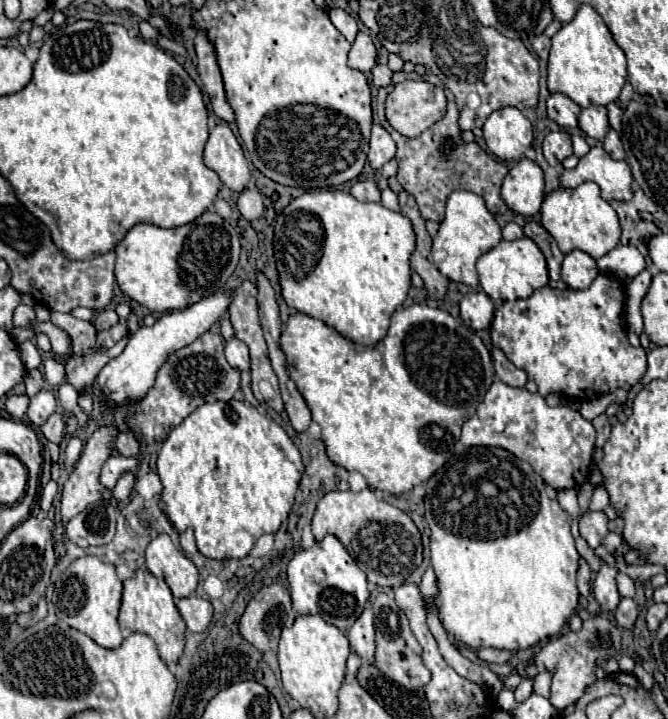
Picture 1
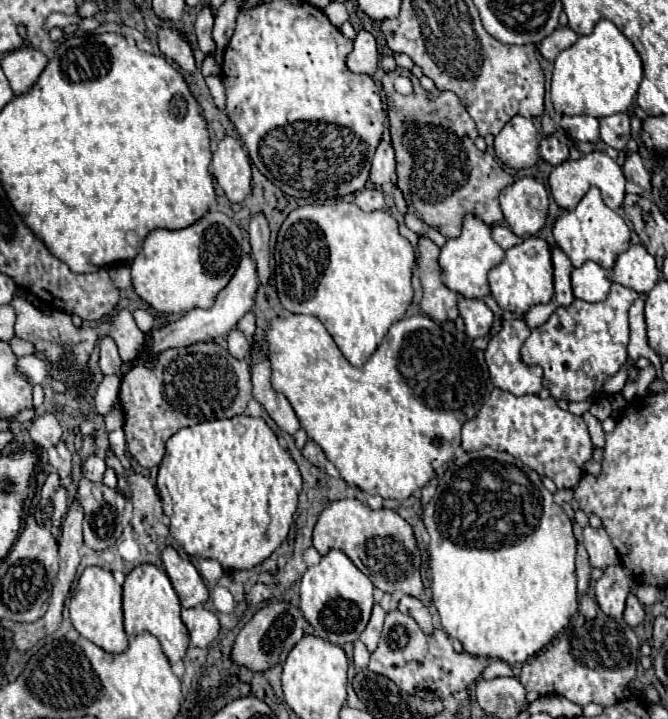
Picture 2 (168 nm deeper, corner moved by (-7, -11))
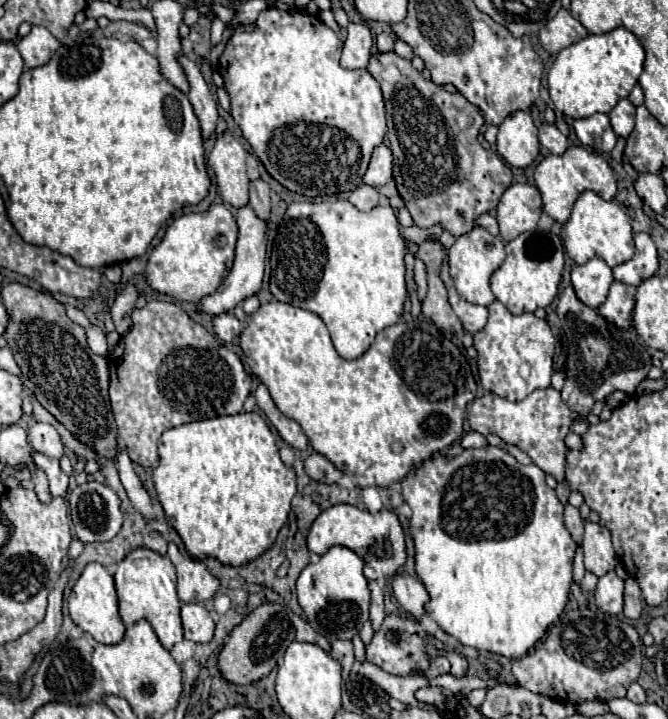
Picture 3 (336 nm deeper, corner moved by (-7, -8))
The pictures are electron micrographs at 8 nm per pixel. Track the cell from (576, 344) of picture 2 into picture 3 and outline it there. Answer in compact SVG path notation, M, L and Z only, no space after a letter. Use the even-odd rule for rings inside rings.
M612 282L608 300L598 308L598 314L608 322L618 324L618 328L630 328L632 324L632 308L634 308L634 286Z

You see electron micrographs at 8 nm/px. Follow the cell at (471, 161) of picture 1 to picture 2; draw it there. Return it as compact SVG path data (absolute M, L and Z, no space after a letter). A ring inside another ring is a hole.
M406 69L386 73L382 87L386 93L392 145L396 151L398 187L416 217L448 239L460 235L462 215L466 213L478 215L490 227L502 225L504 215L498 195L504 187L514 183L514 177L506 173L490 153L476 149L474 139L478 137L478 131L460 99L452 91L442 91L432 101L426 89L420 87L420 81ZM400 75L410 77L414 85L410 95L396 93L394 79Z

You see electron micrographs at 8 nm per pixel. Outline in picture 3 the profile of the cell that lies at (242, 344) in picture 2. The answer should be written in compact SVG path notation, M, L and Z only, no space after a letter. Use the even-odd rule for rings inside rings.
M226 312L212 316L212 326L222 342L234 342L242 332L242 324L232 314L226 314Z

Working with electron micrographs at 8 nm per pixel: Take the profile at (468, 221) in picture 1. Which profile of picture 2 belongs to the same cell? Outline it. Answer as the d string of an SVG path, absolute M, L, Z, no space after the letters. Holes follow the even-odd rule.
M466 213L462 219L462 233L456 239L448 239L440 251L442 281L448 289L460 293L466 299L480 299L490 295L486 275L504 259L504 249L492 239L492 229L474 213Z

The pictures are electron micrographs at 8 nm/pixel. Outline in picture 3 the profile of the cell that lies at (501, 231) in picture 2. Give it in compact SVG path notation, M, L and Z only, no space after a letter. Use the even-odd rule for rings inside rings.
M480 214L480 216L476 218L476 226L480 226L480 228L488 230L490 234L498 236L498 222L496 222L496 218L494 218L492 214Z

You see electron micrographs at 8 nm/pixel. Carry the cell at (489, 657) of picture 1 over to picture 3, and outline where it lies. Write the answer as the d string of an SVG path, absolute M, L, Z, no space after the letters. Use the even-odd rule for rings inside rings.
M390 614L384 618L380 630L374 632L372 642L366 646L366 658L394 676L408 676L416 668L426 670L428 668L428 656L426 656L424 638L426 638L426 628L420 622L416 622L410 616L400 618L400 616Z

